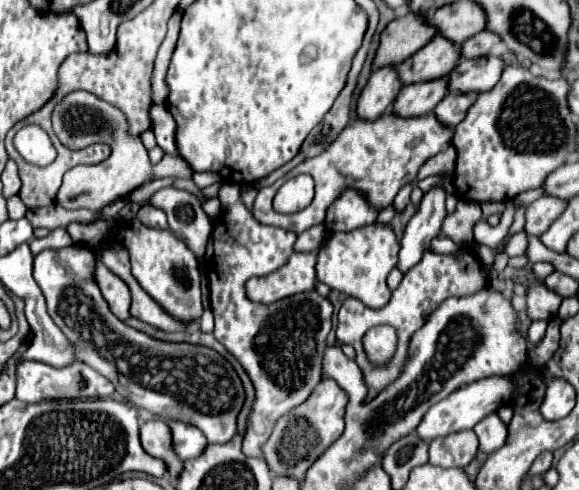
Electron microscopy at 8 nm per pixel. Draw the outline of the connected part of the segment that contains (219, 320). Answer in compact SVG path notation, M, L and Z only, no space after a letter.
M224 183L220 189L220 201L222 201L222 215L216 219L208 247L206 247L206 259L208 259L208 279L210 279L210 307L214 313L214 337L242 363L246 373L250 375L254 389L256 389L256 403L252 407L252 413L248 417L248 433L242 443L242 451L248 457L262 459L262 443L270 437L270 431L274 429L274 423L286 415L286 411L298 407L304 403L316 383L322 381L322 355L328 347L326 339L332 329L332 303L324 297L320 297L316 291L312 293L300 293L292 295L290 299L280 299L276 303L254 303L246 297L246 279L252 276L268 275L283 266L294 252L296 233L262 225L258 223L252 213L240 203L240 187L236 183Z

